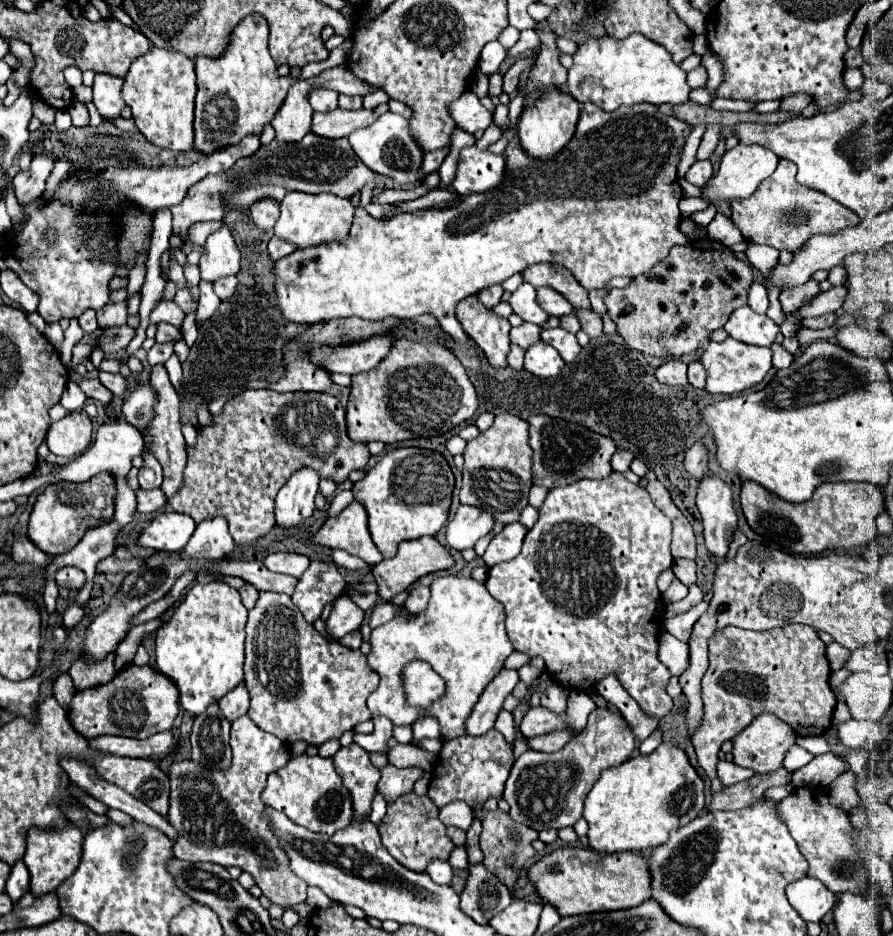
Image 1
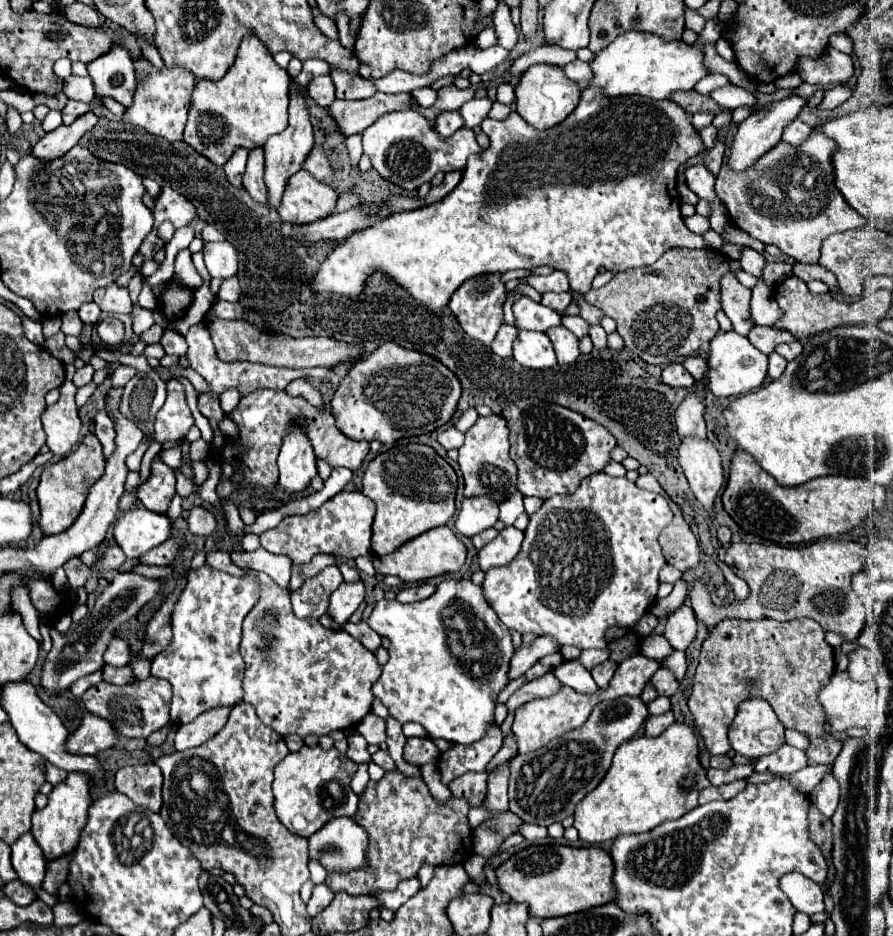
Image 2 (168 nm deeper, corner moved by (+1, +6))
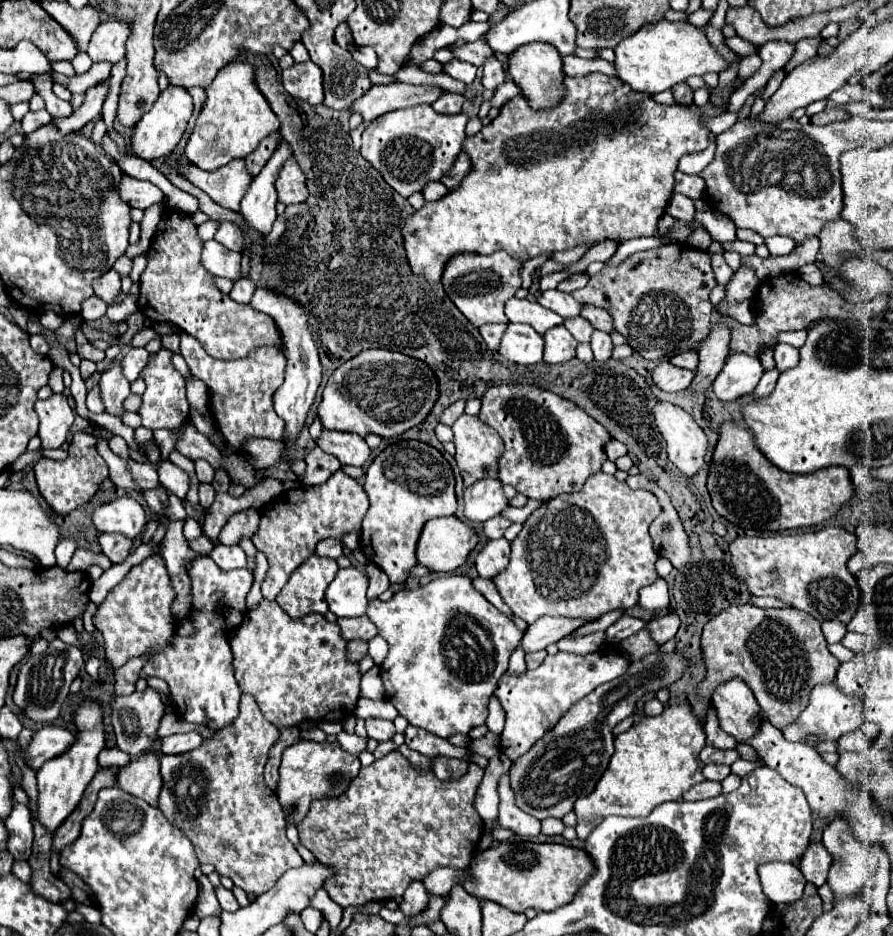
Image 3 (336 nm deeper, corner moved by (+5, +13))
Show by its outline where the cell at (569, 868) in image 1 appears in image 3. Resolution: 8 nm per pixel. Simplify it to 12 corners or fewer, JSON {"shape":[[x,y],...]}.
{"shape":[[505,841],[477,851],[477,899],[555,911],[593,863],[579,847]]}

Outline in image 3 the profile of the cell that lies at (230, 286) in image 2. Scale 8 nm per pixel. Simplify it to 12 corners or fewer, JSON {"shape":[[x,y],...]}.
{"shape":[[245,277],[233,283],[229,297],[237,303],[249,303],[253,283]]}

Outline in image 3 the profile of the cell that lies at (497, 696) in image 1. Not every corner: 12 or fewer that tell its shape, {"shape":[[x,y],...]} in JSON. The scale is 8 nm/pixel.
{"shape":[[541,617],[523,635],[525,653],[557,643],[585,619]]}

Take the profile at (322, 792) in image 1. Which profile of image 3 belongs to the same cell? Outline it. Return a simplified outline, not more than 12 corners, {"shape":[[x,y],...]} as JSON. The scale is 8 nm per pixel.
{"shape":[[339,743],[283,751],[277,797],[297,825],[359,773]]}

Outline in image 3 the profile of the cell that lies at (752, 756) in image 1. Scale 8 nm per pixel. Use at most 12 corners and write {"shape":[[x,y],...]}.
{"shape":[[741,679],[719,685],[713,707],[737,743],[757,731],[761,709]]}

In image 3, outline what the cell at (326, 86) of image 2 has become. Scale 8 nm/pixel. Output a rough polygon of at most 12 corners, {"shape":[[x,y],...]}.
{"shape":[[313,63],[283,71],[289,95],[323,103],[323,71]]}

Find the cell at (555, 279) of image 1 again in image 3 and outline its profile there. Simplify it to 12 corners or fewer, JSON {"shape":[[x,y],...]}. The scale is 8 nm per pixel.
{"shape":[[583,305],[581,317],[599,331],[611,333],[611,315],[595,305]]}

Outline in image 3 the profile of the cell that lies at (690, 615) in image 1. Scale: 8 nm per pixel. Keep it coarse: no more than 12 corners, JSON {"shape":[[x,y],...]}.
{"shape":[[675,611],[653,619],[647,627],[663,645],[679,631],[681,619]]}

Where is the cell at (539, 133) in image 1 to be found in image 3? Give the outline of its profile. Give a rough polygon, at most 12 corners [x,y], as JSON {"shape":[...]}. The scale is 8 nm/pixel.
{"shape":[[551,45],[509,55],[507,73],[533,111],[565,95],[563,61]]}

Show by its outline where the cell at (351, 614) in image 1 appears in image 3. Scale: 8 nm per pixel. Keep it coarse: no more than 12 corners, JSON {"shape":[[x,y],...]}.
{"shape":[[339,569],[327,587],[329,611],[359,617],[367,609],[367,575]]}

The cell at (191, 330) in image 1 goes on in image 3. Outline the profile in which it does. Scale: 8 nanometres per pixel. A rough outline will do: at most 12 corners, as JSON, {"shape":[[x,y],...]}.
{"shape":[[127,175],[119,195],[131,207],[165,203],[165,193],[151,181]]}

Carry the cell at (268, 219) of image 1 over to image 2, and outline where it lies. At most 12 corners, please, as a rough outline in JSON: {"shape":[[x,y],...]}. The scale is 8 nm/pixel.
{"shape":[[263,148],[251,150],[243,188],[265,204]]}

